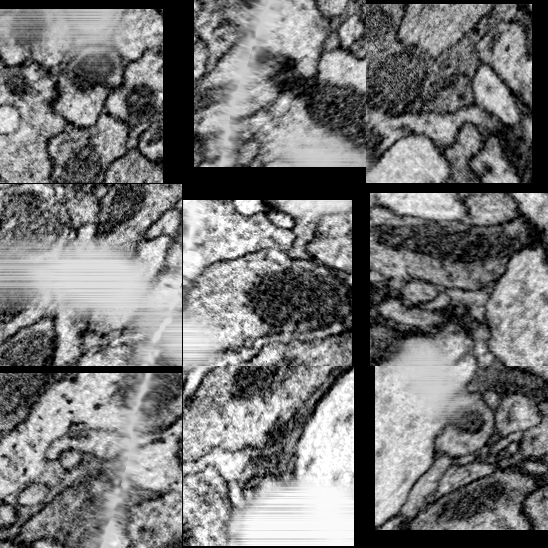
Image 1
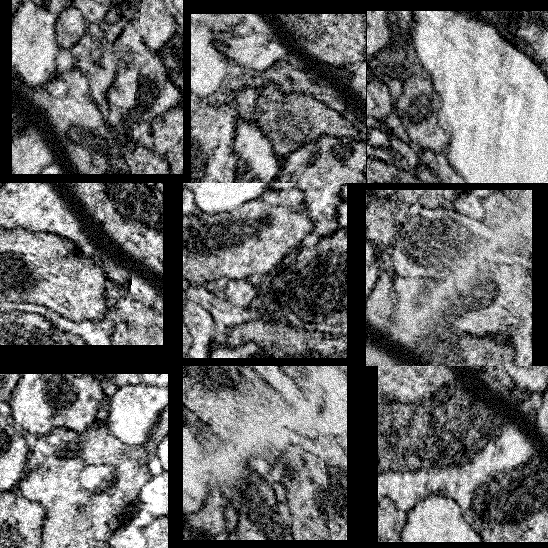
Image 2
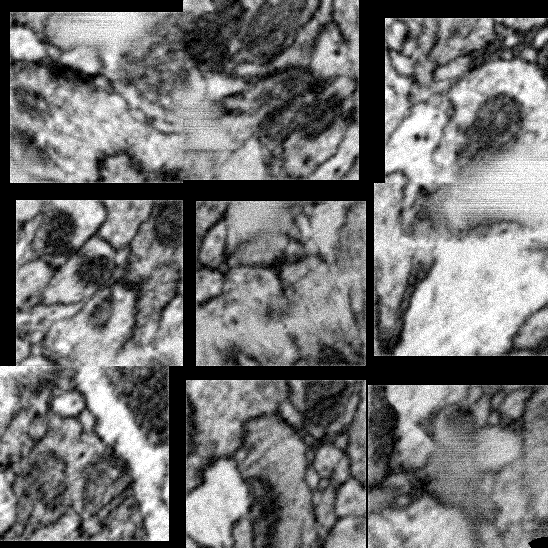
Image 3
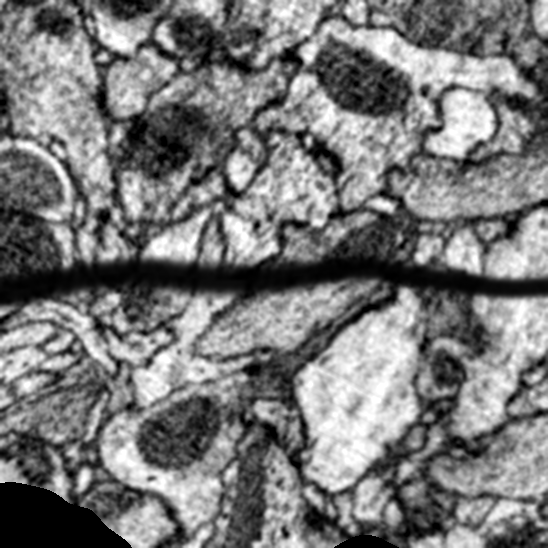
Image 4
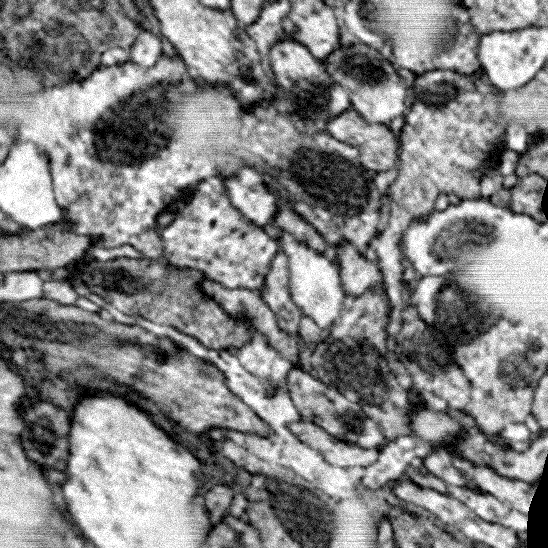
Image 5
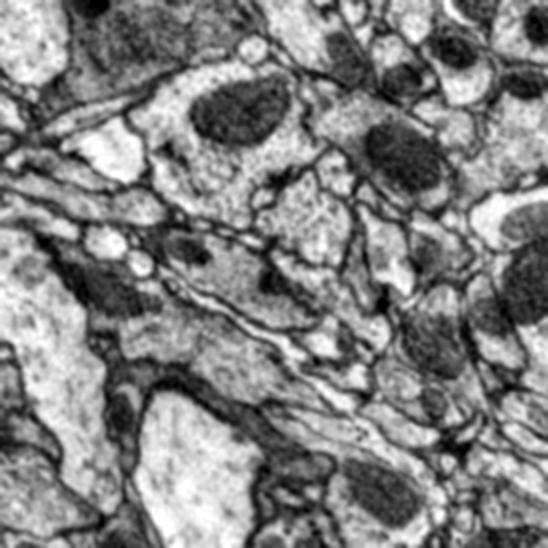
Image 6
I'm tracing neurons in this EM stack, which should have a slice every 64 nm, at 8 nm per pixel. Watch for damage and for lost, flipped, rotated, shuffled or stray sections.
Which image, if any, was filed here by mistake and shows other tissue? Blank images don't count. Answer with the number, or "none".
none

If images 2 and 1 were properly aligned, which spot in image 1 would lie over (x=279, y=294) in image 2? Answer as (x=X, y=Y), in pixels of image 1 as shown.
(x=379, y=297)

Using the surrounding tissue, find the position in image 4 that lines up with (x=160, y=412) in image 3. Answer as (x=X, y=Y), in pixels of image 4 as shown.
(x=385, y=90)

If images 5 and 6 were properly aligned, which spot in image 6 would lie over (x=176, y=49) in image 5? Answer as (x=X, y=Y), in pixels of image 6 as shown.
(x=285, y=50)

